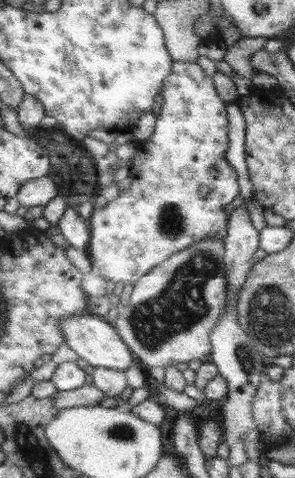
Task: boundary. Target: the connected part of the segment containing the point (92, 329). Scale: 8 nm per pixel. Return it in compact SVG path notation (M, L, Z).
M84 311L71 317L66 317L61 322L62 332L66 335L66 344L78 355L79 361L92 367L110 368L110 370L128 370L130 366L143 368L134 357L133 352L122 340L121 335L105 317L99 317Z

